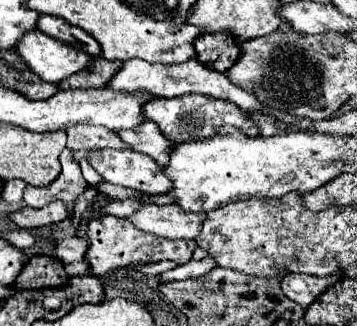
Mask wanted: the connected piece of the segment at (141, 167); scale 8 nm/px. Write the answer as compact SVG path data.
M102 149L88 155L88 163L108 181L132 187L148 195L164 195L172 189L172 181L148 155L132 149Z

